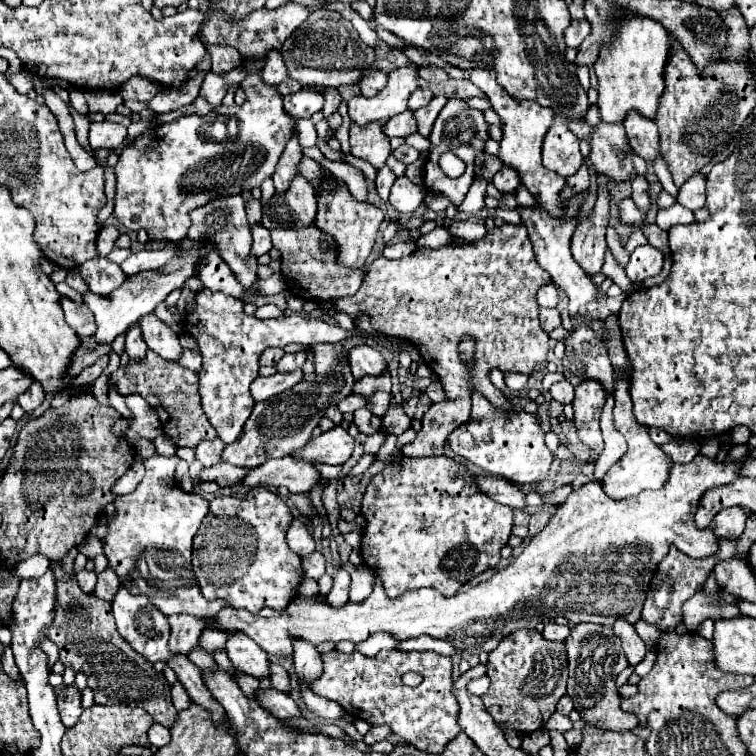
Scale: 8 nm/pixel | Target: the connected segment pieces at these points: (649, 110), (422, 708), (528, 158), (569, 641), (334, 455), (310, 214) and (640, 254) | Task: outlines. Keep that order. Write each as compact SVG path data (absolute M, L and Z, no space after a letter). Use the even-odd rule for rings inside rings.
M626 15L616 19L616 35L610 47L604 47L594 71L598 75L598 107L604 123L624 123L630 111L638 111L646 119L654 119L664 91L664 71L670 57L668 31L646 17Z
M330 651L322 655L324 673L312 683L312 691L320 697L332 699L344 707L356 719L364 719L370 725L390 725L392 733L398 735L408 745L414 745L426 753L442 753L444 747L462 731L458 727L458 701L452 695L452 661L450 657L438 655L434 651L380 651L376 657L364 657L358 651L344 655L340 651ZM414 671L424 677L420 687L406 687L402 683L402 675Z
M472 69L470 71L470 81L474 85L478 85L490 99L492 109L498 113L500 117L500 131L502 131L502 141L500 141L500 153L498 159L512 167L518 177L520 183L536 197L538 205L542 209L546 209L552 217L562 219L566 213L564 209L568 207L568 201L560 197L560 193L566 187L566 179L558 177L552 171L546 171L542 165L542 157L540 157L540 147L544 141L544 135L548 131L548 127L552 125L554 119L554 111L550 111L548 107L540 107L534 101L522 101L522 103L514 103L516 99L512 99L506 91L502 91L502 87L496 83L496 73L492 69Z
M578 623L570 629L570 635L564 639L568 653L568 695L574 699L574 709L580 713L582 721L602 729L602 731L630 731L636 727L638 719L620 709L620 695L616 691L618 673L628 667L628 659L622 651L614 631L606 625L596 623Z
M334 427L322 435L310 439L302 449L294 451L294 459L308 463L326 463L326 465L344 465L354 449L354 439L344 427Z
M297 173L284 195L274 195L262 209L262 225L276 227L308 227L317 212L315 190L305 177Z
M644 245L644 247L636 247L630 255L630 261L628 265L624 267L626 269L626 275L630 277L630 281L636 283L636 287L631 289L627 294L634 291L643 289L642 281L646 277L654 277L662 271L662 263L664 263L664 255L652 247L652 245Z

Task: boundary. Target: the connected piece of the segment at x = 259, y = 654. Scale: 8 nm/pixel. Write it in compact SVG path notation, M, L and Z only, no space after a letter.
M242 633L232 635L226 643L226 653L238 671L252 675L256 679L270 677L268 655L250 637L246 637Z

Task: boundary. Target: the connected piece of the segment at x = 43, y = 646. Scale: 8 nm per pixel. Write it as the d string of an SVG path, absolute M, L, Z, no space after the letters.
M48 638L41 639L38 646L47 655L48 665L51 671L53 665L55 664L55 662L58 660L59 657L58 647L53 641L50 641L50 639Z

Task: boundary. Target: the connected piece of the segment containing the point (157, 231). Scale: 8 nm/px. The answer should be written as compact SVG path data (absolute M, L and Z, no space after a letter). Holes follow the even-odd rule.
M256 71L248 73L242 81L242 89L246 93L244 105L220 105L218 109L210 111L210 115L184 115L172 123L154 125L142 135L134 139L132 145L124 147L118 163L114 167L118 175L116 199L112 215L128 229L138 231L144 229L150 239L158 241L180 241L186 237L190 227L190 211L206 203L206 193L212 195L242 195L244 191L252 191L262 185L264 179L272 177L276 163L294 135L296 127L290 115L286 115L282 107L282 95L276 87L268 87L262 83ZM214 121L222 121L226 125L226 133L220 139L212 139L212 125Z

